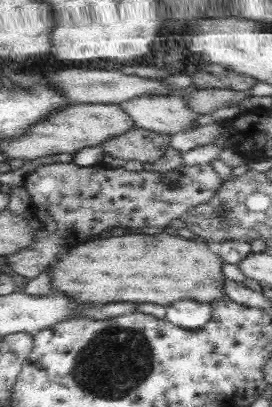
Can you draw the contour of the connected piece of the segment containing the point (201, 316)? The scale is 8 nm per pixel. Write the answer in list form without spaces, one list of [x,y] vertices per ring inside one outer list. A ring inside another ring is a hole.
[[[180,300],[168,306],[166,319],[178,328],[194,330],[202,328],[210,320],[211,312],[211,303]]]

